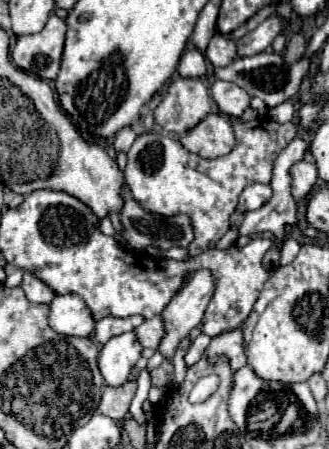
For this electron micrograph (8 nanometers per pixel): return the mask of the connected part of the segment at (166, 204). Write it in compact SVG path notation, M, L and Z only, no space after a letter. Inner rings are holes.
M255 118L251 122L237 122L233 124L237 146L231 154L221 156L217 160L203 160L201 156L189 152L183 148L183 144L175 136L161 136L159 132L143 132L135 138L131 150L127 152L129 162L125 168L125 184L129 186L133 198L149 212L173 216L173 214L189 214L195 230L195 240L189 244L189 254L197 256L209 248L215 248L217 240L229 230L229 216L237 208L237 198L241 190L253 182L269 184L271 170L273 170L273 158L295 138L295 124L285 122L279 124L269 118Z

